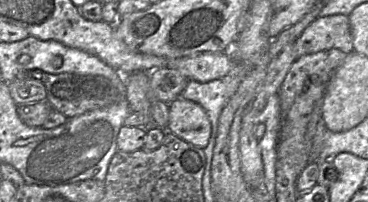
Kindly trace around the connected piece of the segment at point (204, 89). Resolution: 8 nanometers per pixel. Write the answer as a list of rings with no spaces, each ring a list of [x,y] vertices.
[[[240,73],[229,74],[223,78],[215,79],[209,82],[197,82],[189,80],[187,86],[180,94],[179,98],[194,101],[202,106],[206,111],[211,123],[211,136],[209,143],[204,148],[206,157],[205,171],[209,162],[211,162],[211,154],[213,154],[219,118],[221,112],[237,90],[240,81]]]

